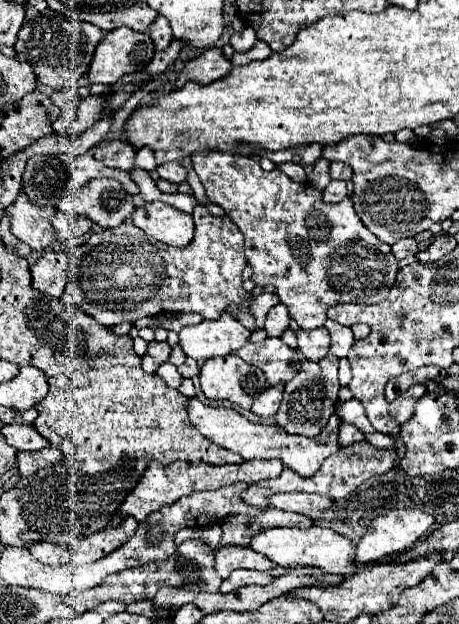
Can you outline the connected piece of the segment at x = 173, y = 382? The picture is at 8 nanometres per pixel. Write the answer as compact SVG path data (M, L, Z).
M164 362L164 364L156 370L156 374L158 374L170 388L178 388L180 382L182 382L182 376L180 376L178 368L176 368L172 362Z

